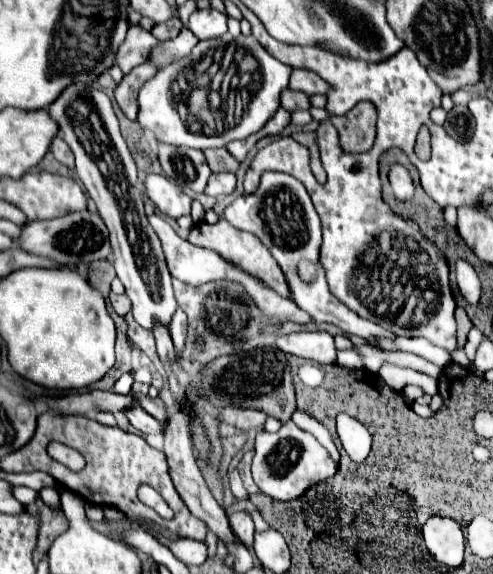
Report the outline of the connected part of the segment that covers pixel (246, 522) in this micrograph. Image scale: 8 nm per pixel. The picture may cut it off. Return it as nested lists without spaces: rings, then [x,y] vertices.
[[[238,511],[238,513],[232,513],[228,519],[230,519],[232,531],[242,541],[242,545],[244,547],[252,547],[252,541],[254,541],[254,521],[252,521],[250,513],[248,511]]]

